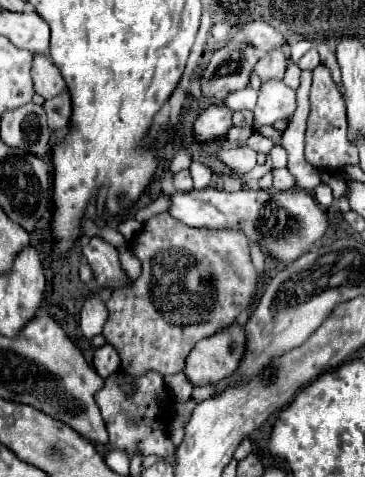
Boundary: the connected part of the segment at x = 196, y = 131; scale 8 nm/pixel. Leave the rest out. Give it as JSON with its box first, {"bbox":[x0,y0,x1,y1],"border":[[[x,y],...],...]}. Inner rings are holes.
{"bbox":[193,104,233,144],"border":[[[211,104],[203,108],[193,124],[193,136],[197,144],[209,144],[223,140],[233,126],[233,112],[223,104]]]}

